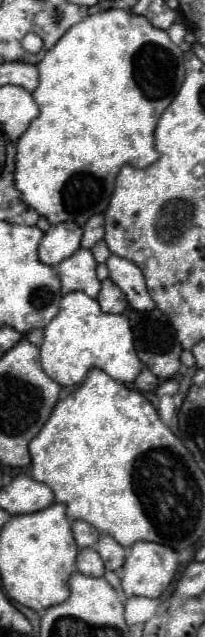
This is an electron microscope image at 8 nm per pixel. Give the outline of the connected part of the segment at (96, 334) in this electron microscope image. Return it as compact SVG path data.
M83 292L65 294L59 304L59 314L45 326L41 368L61 386L81 384L93 368L101 368L117 382L133 382L141 372L141 362L135 354L129 320L123 314L101 312L97 300Z

